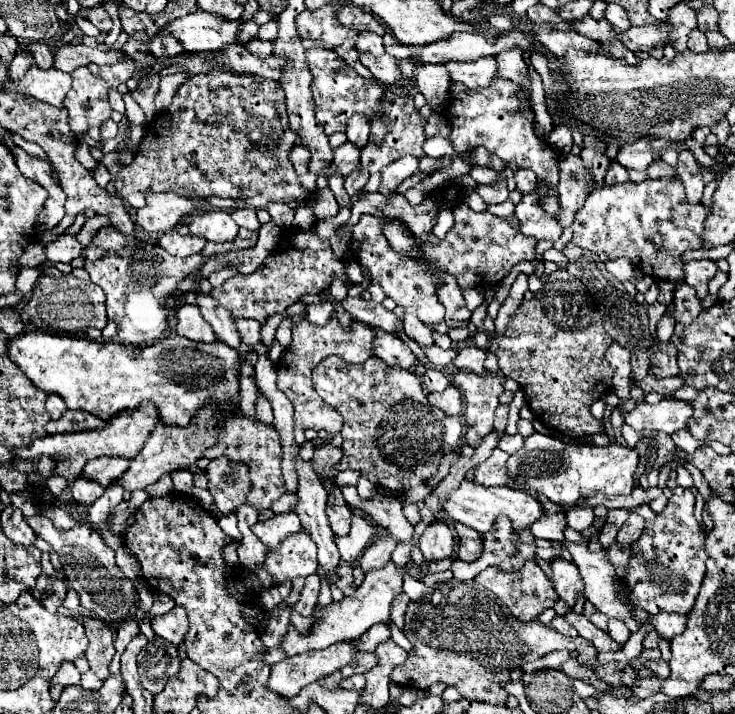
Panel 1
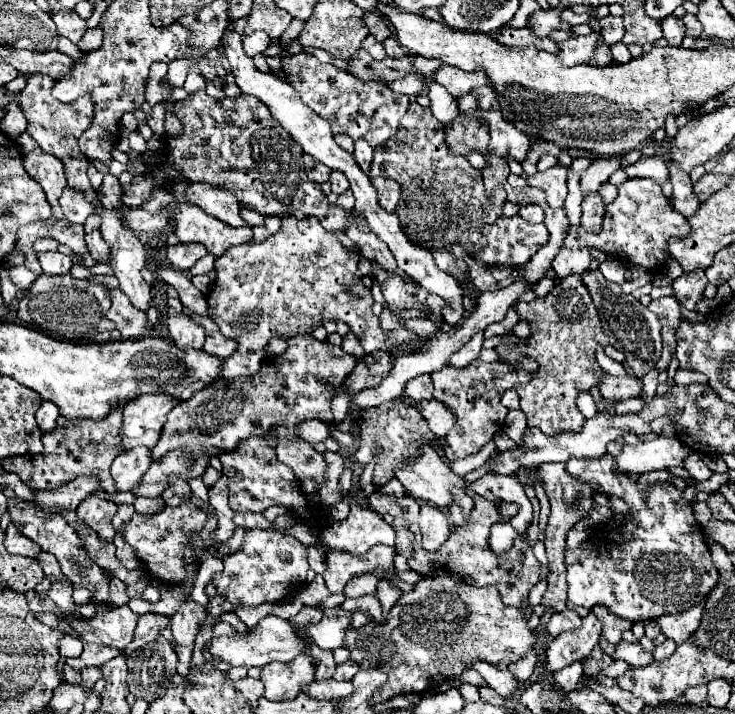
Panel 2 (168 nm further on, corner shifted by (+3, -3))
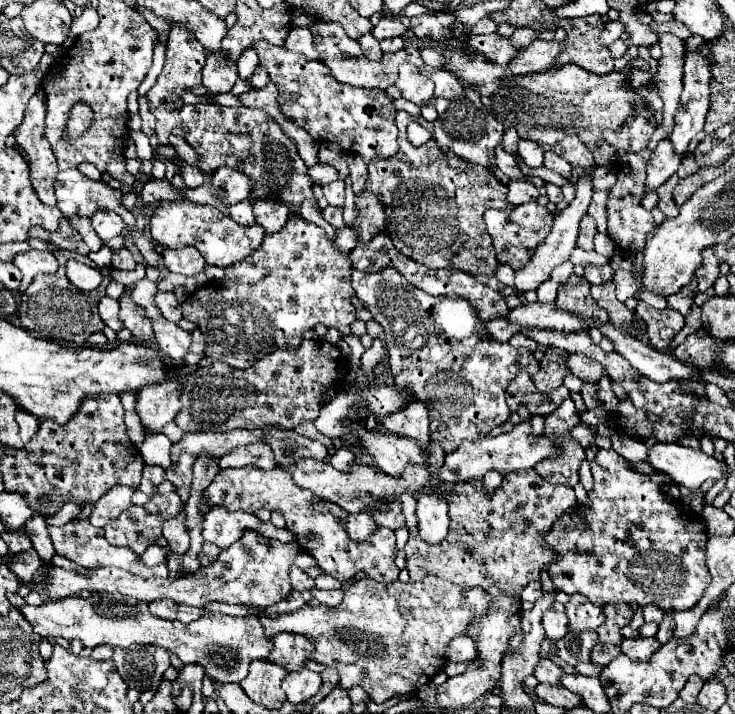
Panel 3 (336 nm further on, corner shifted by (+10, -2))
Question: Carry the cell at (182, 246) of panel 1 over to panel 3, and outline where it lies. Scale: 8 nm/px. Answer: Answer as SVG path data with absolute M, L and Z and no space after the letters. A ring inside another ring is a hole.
M190 246L178 248L178 250L166 248L162 252L162 258L164 258L164 266L170 272L178 272L184 276L194 276L194 274L202 272L202 268L206 266L206 262L202 260L202 254Z

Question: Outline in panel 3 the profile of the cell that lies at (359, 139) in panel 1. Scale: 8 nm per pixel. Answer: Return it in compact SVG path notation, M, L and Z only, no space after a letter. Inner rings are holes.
M350 156L348 158L348 168L350 168L350 178L352 178L352 190L354 194L362 192L364 184L366 184L366 178L368 178L368 166L366 162L362 160L362 156Z

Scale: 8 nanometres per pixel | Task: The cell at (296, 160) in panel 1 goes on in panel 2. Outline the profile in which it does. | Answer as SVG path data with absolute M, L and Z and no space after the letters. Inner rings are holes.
M303 155L303 161L305 161L305 171L311 181L317 181L317 183L329 181L329 173L331 173L329 167L321 165L319 161L313 161L313 157L309 157L309 155Z

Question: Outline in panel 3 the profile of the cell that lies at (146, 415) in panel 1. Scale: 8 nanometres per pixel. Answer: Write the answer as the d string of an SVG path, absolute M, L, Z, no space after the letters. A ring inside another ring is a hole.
M170 380L170 384L156 384L154 388L142 388L136 394L136 412L140 416L144 436L162 432L164 424L172 422L180 408L182 384Z

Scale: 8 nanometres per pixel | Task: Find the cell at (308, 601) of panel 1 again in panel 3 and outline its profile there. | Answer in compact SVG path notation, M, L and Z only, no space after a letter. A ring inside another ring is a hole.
M280 632L272 640L274 652L268 656L268 660L274 660L276 664L286 664L288 672L298 672L306 668L306 662L310 662L310 654L314 652L312 640L292 632Z

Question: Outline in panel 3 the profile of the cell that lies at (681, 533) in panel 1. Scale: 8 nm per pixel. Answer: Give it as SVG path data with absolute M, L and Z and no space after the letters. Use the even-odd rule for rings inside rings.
M598 450L590 466L594 484L593 490L588 493L588 504L580 505L582 508L574 510L572 516L564 514L558 520L556 534L550 534L550 546L556 552L556 560L548 572L556 590L564 594L580 592L596 606L626 602L636 606L654 604L664 612L692 608L711 582L704 556L708 538L702 518L690 512L690 508L676 504L666 492L662 492L658 488L656 476L646 476L632 470L628 462L614 450Z

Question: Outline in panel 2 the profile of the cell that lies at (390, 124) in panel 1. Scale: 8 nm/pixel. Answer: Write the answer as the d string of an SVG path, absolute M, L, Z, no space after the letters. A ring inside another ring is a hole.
M411 103L397 137L387 145L375 149L371 177L389 177L401 185L401 203L397 215L409 241L425 245L425 249L451 249L453 243L465 247L467 255L475 259L477 251L485 247L481 227L497 221L505 203L505 191L497 191L497 197L487 195L481 173L461 157L453 157L447 151L443 139L443 125L433 117L431 109Z

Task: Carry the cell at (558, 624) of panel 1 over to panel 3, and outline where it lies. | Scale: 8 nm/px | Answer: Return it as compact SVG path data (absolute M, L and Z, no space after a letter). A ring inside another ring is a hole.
M554 602L554 608L550 608L544 616L542 616L542 626L546 630L546 638L556 642L560 638L566 636L568 628L568 618L566 618L566 610L564 610L564 604L560 602Z

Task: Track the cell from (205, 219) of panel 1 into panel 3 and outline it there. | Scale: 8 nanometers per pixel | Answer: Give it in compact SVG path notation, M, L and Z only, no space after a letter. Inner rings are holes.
M186 202L156 204L152 220L150 220L150 234L158 244L166 248L194 246L200 250L200 254L204 256L208 264L222 266L222 268L254 252L254 248L258 248L258 244L264 238L264 230L258 224L240 226L230 216L214 216L212 208L206 208L200 204L186 204Z

